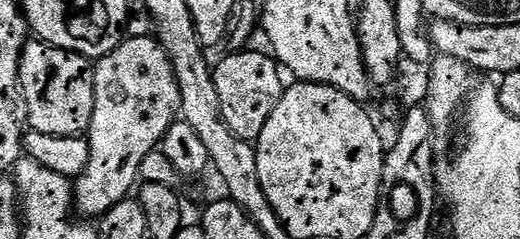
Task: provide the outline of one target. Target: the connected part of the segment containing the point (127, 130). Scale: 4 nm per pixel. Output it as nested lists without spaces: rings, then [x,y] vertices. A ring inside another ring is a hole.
[[[126,37],[109,54],[96,59],[92,67],[93,87],[95,88],[95,112],[87,131],[91,156],[87,168],[73,182],[73,205],[76,213],[85,220],[99,220],[115,204],[130,197],[133,185],[137,182],[137,173],[145,162],[145,157],[153,149],[160,147],[167,133],[178,121],[181,113],[181,93],[175,78],[173,65],[167,52],[156,37]]]

